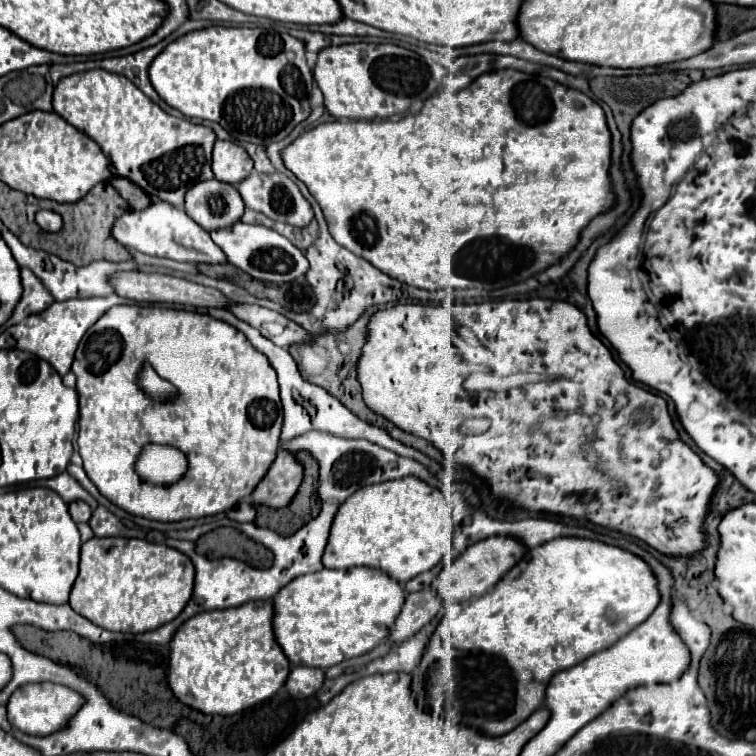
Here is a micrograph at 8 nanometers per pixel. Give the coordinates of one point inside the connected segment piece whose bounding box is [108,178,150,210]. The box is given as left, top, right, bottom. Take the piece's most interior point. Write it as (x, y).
(128, 190)

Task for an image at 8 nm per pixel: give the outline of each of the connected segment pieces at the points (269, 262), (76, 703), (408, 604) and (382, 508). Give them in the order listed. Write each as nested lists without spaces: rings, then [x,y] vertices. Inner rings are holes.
[[[238,222],[238,224],[232,224],[230,228],[212,230],[210,236],[212,236],[214,244],[220,246],[220,250],[226,254],[226,260],[230,264],[234,264],[236,268],[240,268],[242,272],[250,274],[256,280],[284,284],[284,282],[292,282],[292,280],[304,276],[308,270],[308,260],[306,260],[304,252],[298,250],[288,238],[284,238],[282,234],[278,234],[272,228],[266,228],[260,224]]]
[[[40,682],[40,684],[22,684],[8,700],[6,710],[8,710],[8,720],[14,728],[26,732],[26,734],[36,734],[36,736],[46,736],[52,734],[60,728],[66,726],[70,716],[78,712],[82,704],[82,696],[62,684],[54,682]]]
[[[432,588],[408,594],[400,614],[394,620],[388,640],[392,642],[408,640],[422,626],[426,626],[440,612],[440,608],[442,608],[442,600],[438,600],[438,594]]]
[[[414,476],[388,480],[360,488],[338,508],[322,564],[324,568],[380,568],[390,578],[404,584],[436,566],[440,558],[448,554],[452,534],[450,504],[442,490]]]

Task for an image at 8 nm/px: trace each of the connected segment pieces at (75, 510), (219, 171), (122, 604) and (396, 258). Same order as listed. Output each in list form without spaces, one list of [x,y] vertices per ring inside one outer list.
[[[76,500],[76,502],[70,502],[68,508],[70,508],[70,516],[72,516],[72,520],[74,520],[76,524],[90,520],[90,514],[92,514],[92,512],[90,512],[90,506],[88,506],[86,502]]]
[[[216,140],[212,152],[212,172],[220,182],[238,184],[252,172],[252,160],[248,152],[236,142]]]
[[[90,538],[80,548],[80,572],[68,604],[110,632],[150,632],[174,620],[190,600],[194,566],[188,556],[138,538]]]
[[[498,70],[486,72],[472,80],[466,88],[456,94],[440,92],[426,100],[418,114],[408,114],[406,118],[392,122],[326,122],[316,128],[300,134],[292,144],[288,144],[280,152],[284,166],[306,184],[310,194],[320,204],[324,218],[328,222],[332,238],[354,252],[356,256],[372,262],[384,274],[406,282],[410,286],[422,290],[438,290],[438,288],[478,288],[478,290],[494,290],[504,288],[508,282],[522,282],[534,272],[542,272],[550,264],[556,264],[570,248],[578,244],[582,228],[600,212],[606,212],[614,204],[614,194],[610,186],[610,130],[606,126],[604,110],[586,94],[566,88],[550,78],[524,74],[518,70]]]

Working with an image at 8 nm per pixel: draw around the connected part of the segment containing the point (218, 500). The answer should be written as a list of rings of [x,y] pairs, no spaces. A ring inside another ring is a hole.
[[[114,306],[102,314],[102,318],[88,328],[86,336],[80,340],[72,372],[76,374],[76,392],[80,402],[76,442],[84,460],[84,470],[102,496],[134,516],[174,522],[186,520],[186,516],[204,518],[226,512],[254,492],[276,458],[282,428],[282,404],[276,372],[270,368],[266,356],[262,356],[242,332],[208,314],[160,306]],[[144,360],[152,364],[160,378],[176,386],[176,400],[154,404],[152,400],[146,400],[146,396],[140,396],[136,374]],[[146,444],[168,444],[178,448],[188,460],[186,474],[170,486],[144,482],[136,474],[134,466]]]

